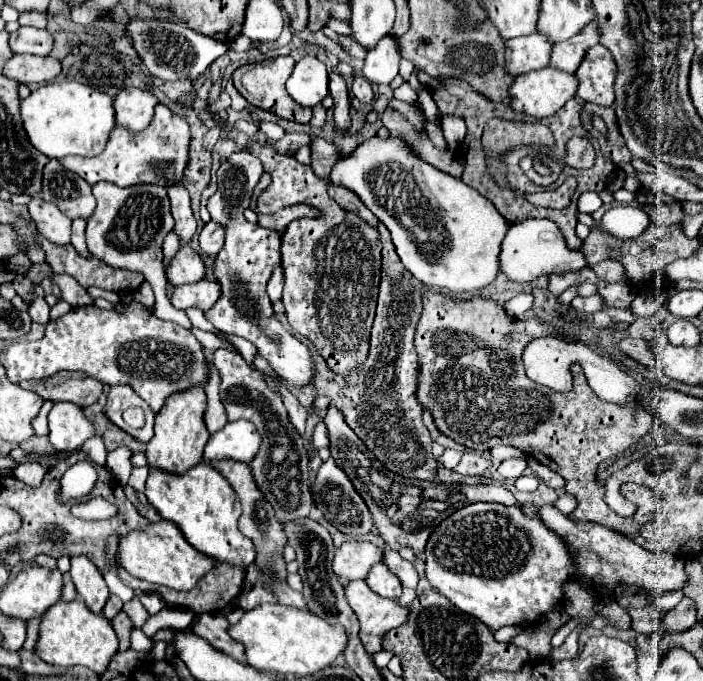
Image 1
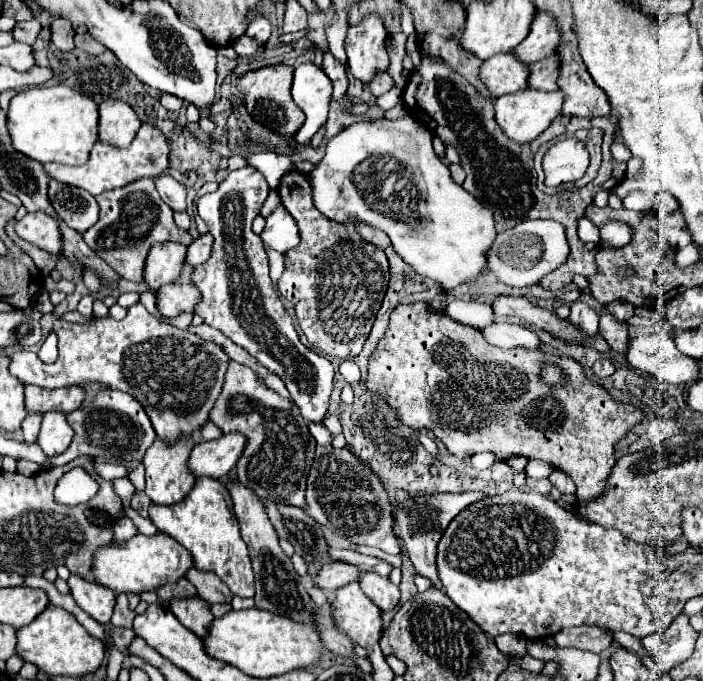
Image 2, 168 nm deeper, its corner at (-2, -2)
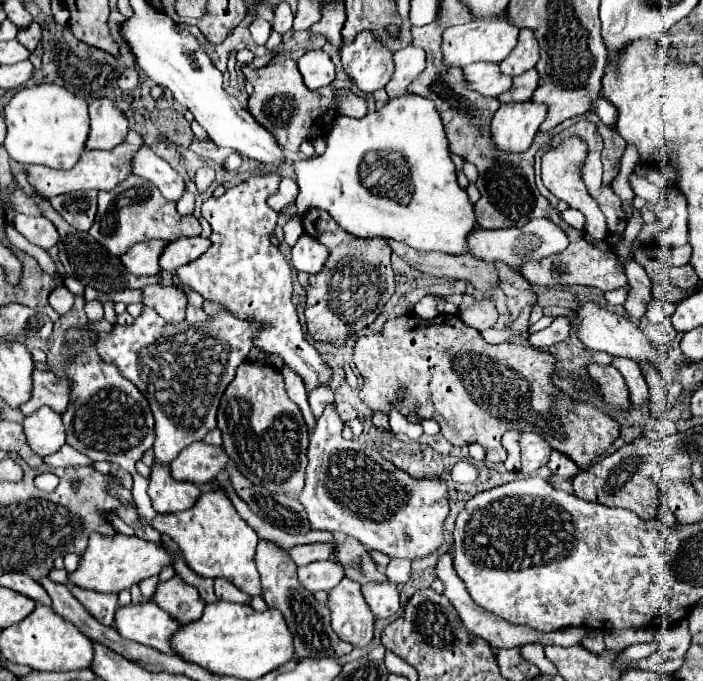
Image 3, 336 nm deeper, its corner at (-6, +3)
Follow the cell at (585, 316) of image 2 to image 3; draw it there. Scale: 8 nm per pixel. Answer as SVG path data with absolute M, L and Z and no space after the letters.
M557 316L549 328L531 334L529 336L529 344L535 346L535 348L553 346L553 344L565 340L573 328L575 328L575 322L569 316Z

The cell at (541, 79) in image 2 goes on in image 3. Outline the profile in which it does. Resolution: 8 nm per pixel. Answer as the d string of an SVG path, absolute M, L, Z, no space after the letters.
M531 68L525 74L515 76L511 90L505 92L505 94L501 94L499 100L501 102L523 102L523 100L531 100L531 96L537 90L537 86L539 86L539 74L537 74L535 68Z

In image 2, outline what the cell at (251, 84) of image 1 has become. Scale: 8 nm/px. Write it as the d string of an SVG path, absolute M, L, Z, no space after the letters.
M289 65L261 67L261 69L249 71L237 79L237 89L243 93L249 115L263 127L267 127L283 137L293 137L305 121L305 113L291 99L291 83L293 83L293 67L289 67Z

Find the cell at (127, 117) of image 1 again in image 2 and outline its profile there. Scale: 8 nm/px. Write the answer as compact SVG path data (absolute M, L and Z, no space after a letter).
M107 99L99 105L99 141L113 147L127 147L135 133L139 131L141 121L135 111L115 99Z

